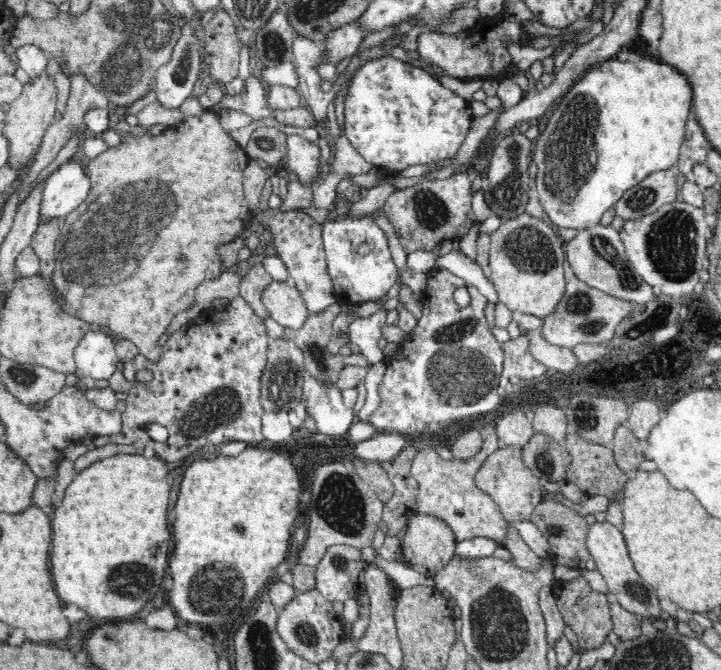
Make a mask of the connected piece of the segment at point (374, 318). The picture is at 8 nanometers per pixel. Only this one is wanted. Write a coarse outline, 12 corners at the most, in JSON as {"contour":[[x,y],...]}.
{"contour":[[380,306],[370,317],[346,327],[351,342],[370,364],[385,359],[378,348],[388,312]]}

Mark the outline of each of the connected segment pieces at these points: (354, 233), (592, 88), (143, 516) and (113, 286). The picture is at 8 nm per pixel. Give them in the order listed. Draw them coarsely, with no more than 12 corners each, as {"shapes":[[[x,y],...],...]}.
{"shapes":[[[376,214],[326,220],[338,299],[380,300],[399,270]],[[606,59],[531,156],[554,228],[598,222],[676,167],[692,90]],[[116,454],[54,506],[48,565],[88,616],[140,618],[168,463]],[[212,112],[86,161],[45,290],[158,358],[250,224]]]}

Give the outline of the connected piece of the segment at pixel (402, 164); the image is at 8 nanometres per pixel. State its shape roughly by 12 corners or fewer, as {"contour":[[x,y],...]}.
{"contour":[[402,60],[358,69],[352,146],[400,172],[452,158],[469,100]]}

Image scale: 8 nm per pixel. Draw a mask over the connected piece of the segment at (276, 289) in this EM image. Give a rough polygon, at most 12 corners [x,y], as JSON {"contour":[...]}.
{"contour":[[291,281],[270,282],[262,303],[283,327],[300,330],[306,303]]}

